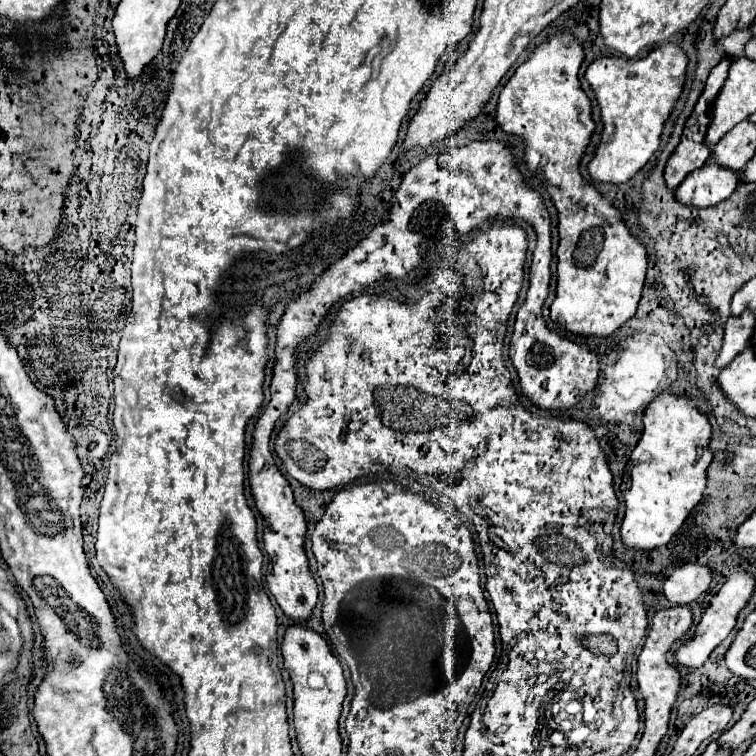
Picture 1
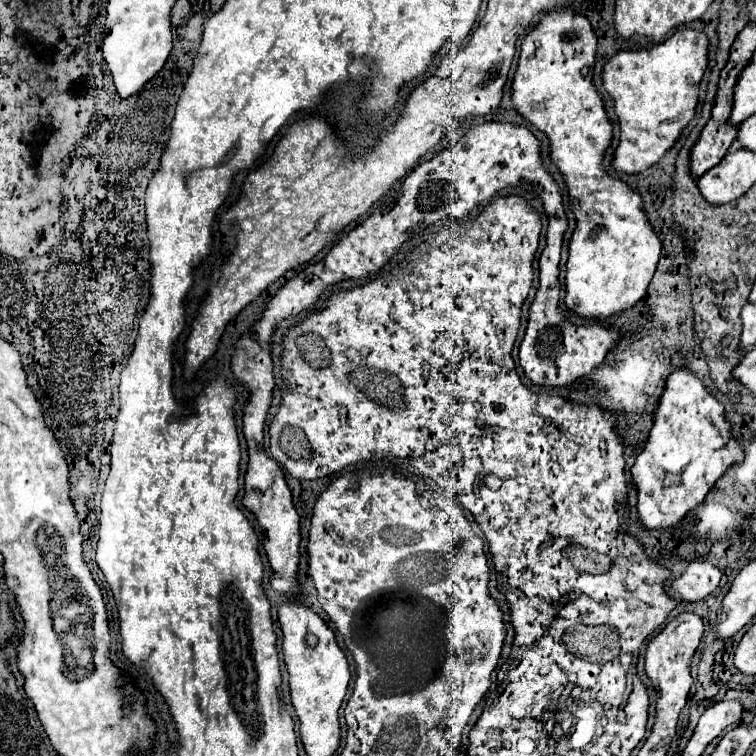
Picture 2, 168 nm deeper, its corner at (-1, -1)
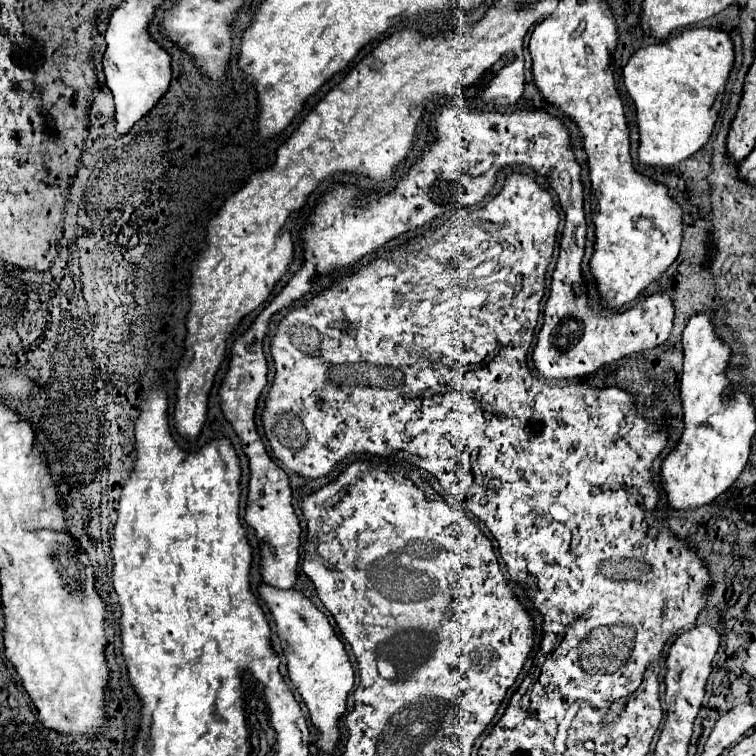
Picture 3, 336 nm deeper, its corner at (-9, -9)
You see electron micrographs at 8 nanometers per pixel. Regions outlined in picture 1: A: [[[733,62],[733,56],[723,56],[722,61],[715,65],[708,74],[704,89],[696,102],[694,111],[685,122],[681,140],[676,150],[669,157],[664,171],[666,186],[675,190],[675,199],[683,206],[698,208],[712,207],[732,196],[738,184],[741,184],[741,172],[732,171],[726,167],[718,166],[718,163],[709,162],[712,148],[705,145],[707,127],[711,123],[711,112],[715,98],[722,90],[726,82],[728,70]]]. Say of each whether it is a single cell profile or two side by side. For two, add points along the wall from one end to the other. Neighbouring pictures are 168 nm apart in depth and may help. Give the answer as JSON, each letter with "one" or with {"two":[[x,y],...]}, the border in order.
{"A":{"two":[[709,162],[696,168],[674,189]]}}

